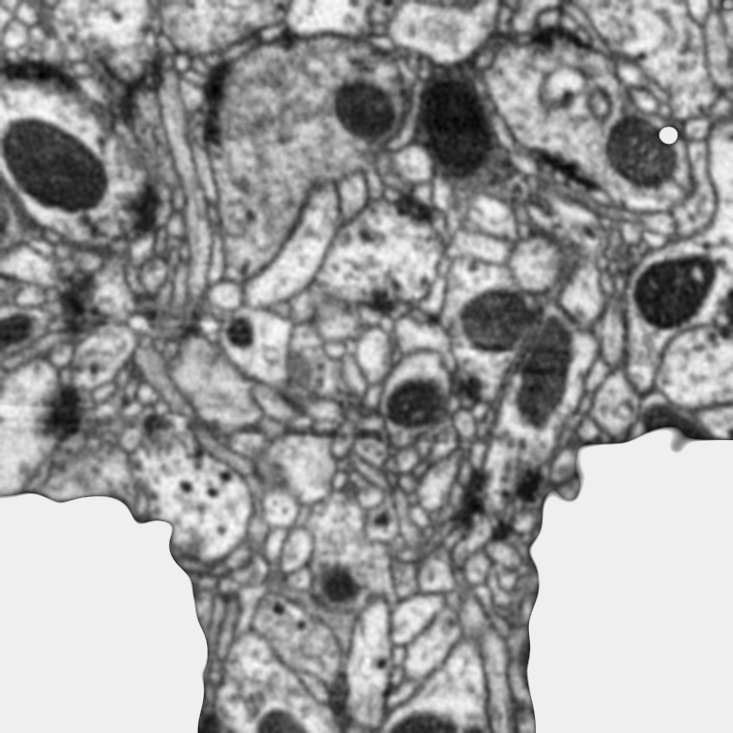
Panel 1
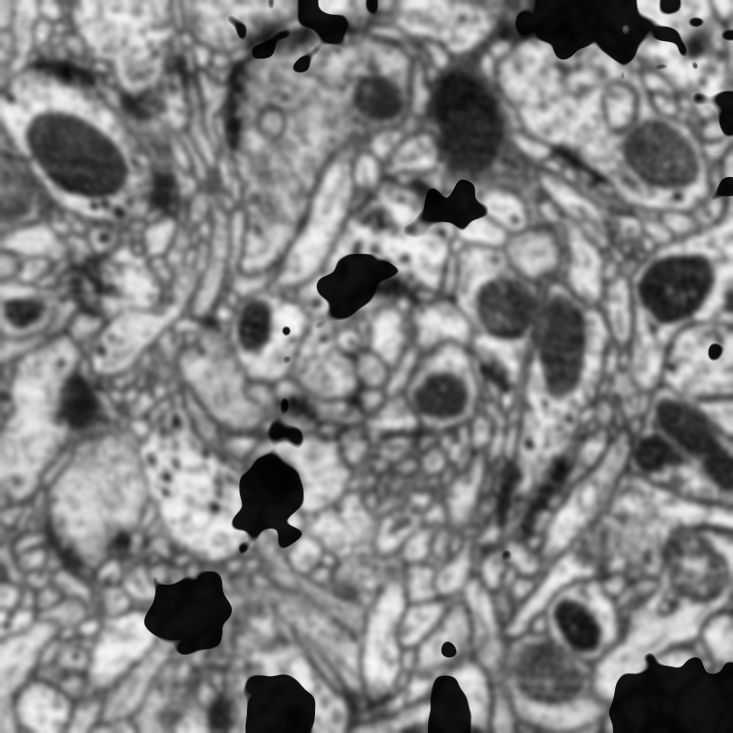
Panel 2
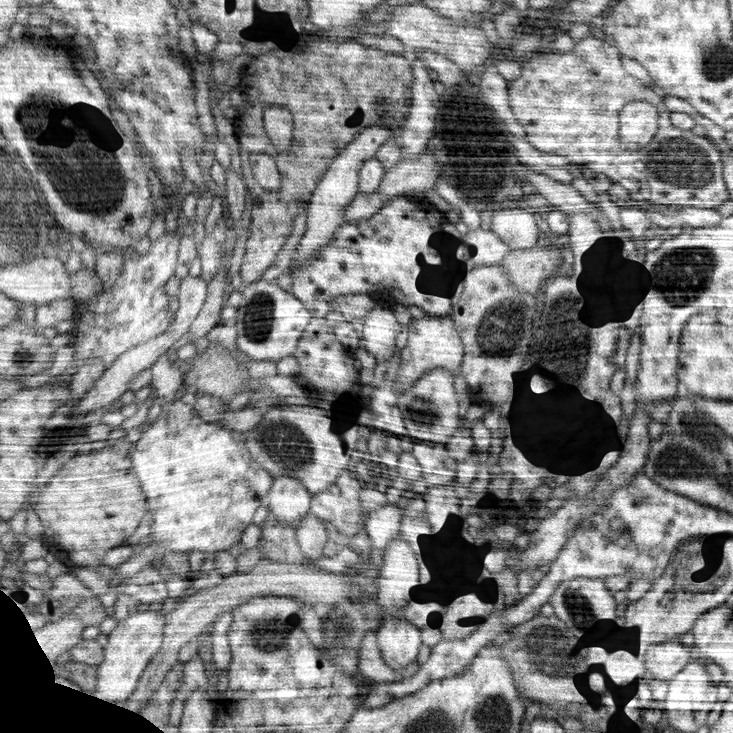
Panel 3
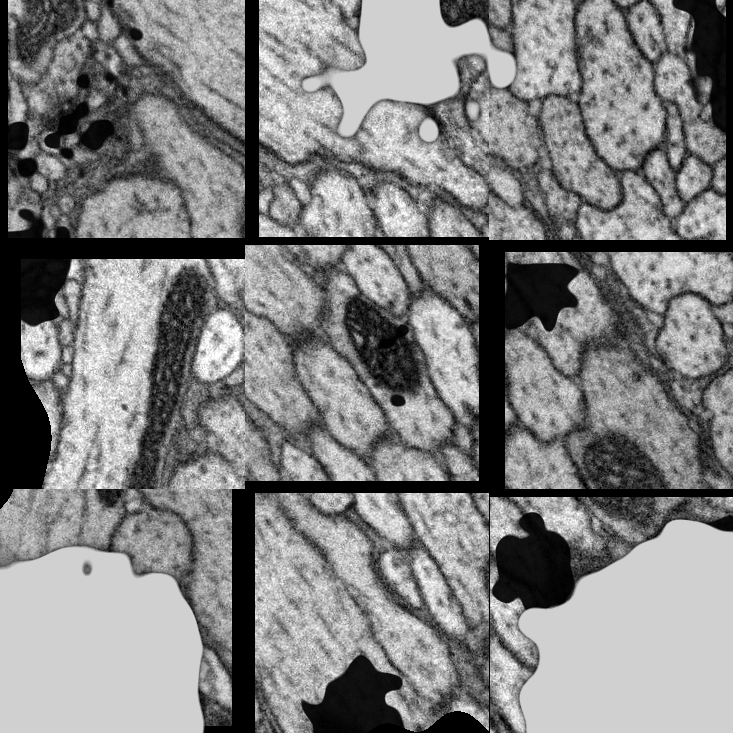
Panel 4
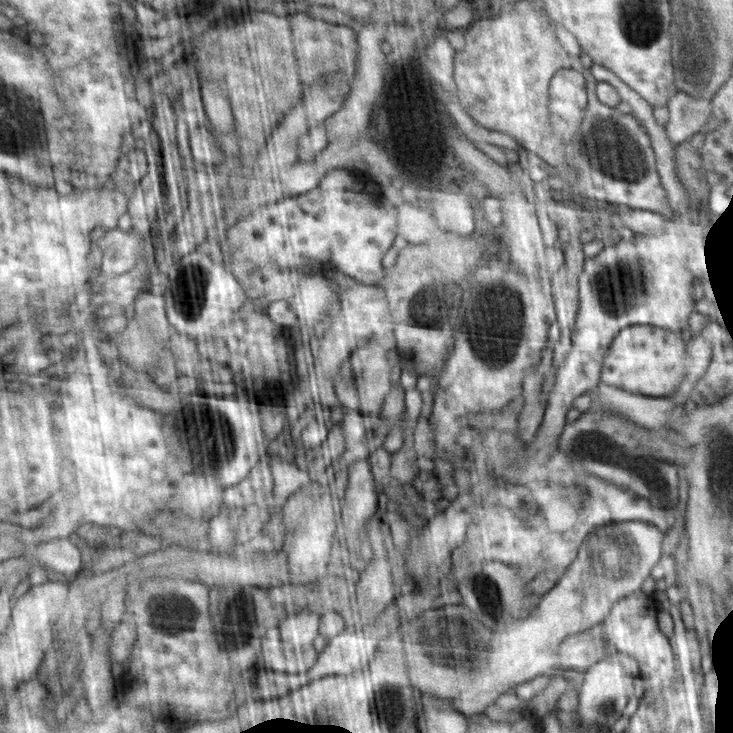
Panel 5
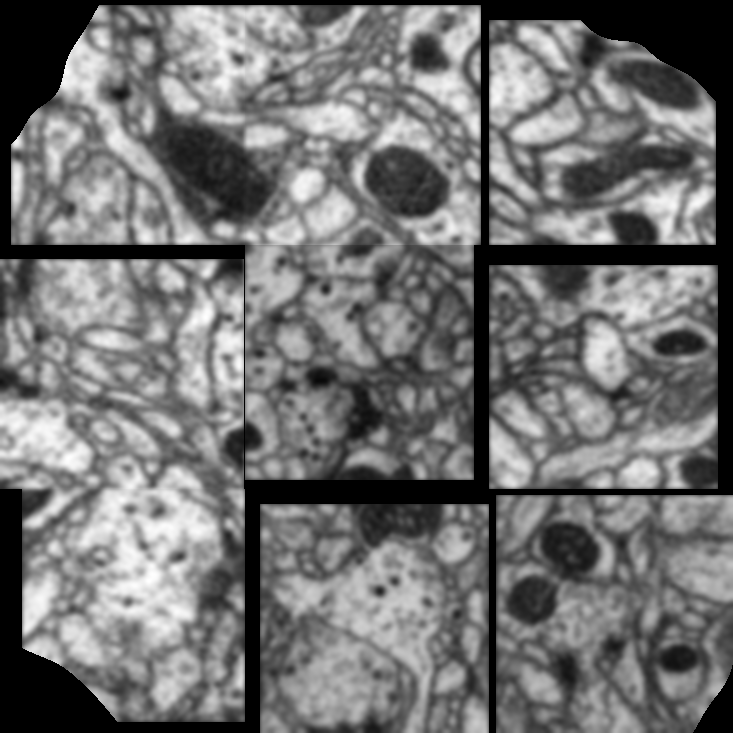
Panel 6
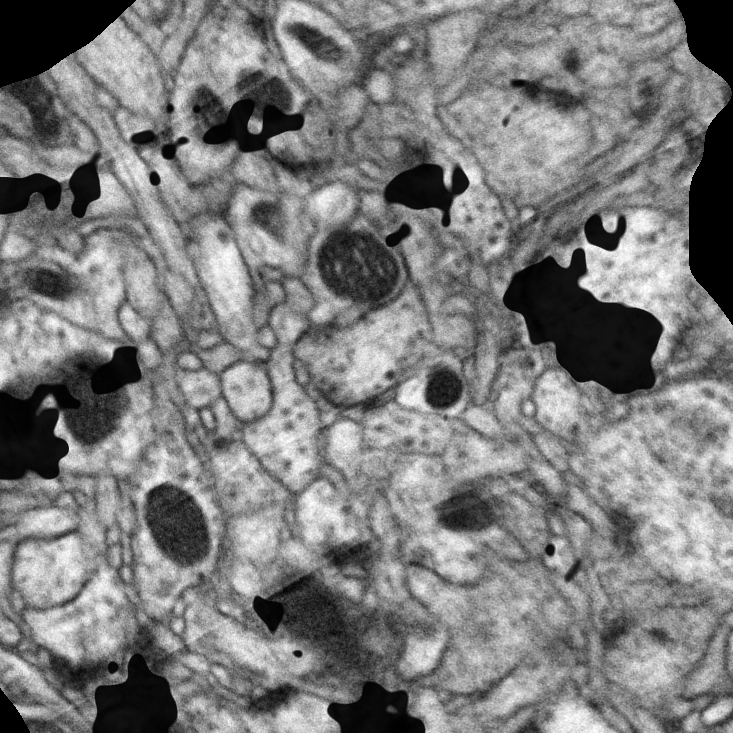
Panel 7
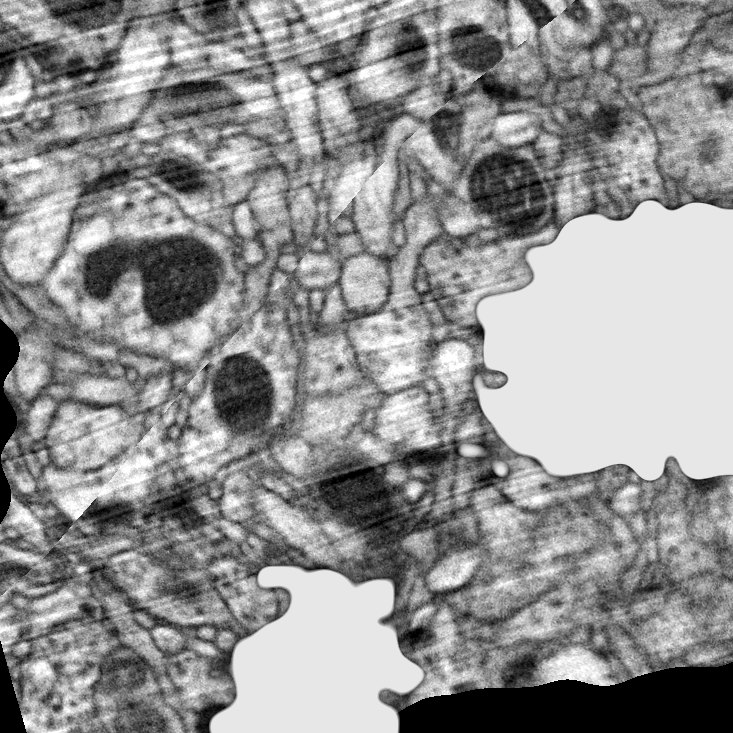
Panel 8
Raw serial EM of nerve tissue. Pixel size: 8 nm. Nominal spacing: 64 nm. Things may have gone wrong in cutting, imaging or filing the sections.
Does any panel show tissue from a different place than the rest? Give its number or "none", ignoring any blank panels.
4

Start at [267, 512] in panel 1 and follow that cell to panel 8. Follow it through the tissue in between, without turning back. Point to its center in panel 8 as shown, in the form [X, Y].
[515, 129]

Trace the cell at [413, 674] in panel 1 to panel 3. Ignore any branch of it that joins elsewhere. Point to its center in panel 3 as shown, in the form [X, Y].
[472, 605]

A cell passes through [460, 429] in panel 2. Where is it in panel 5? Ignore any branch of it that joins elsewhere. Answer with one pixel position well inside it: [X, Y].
[364, 433]

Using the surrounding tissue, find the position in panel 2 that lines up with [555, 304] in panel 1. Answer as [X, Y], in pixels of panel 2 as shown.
[565, 293]

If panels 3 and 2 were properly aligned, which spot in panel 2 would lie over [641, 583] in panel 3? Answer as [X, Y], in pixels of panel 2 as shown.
[638, 586]

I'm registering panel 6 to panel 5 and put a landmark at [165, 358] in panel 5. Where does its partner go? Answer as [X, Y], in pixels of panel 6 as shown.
[317, 513]

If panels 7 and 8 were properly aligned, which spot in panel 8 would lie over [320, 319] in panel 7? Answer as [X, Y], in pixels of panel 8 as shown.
[454, 231]

